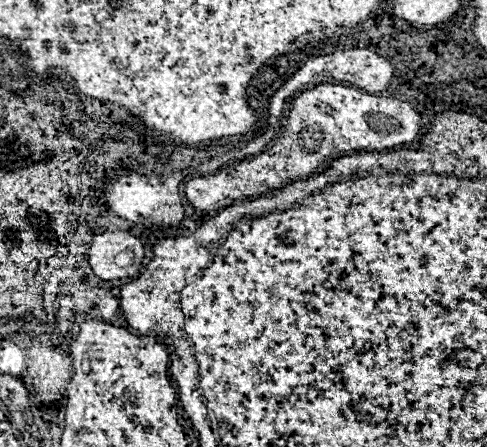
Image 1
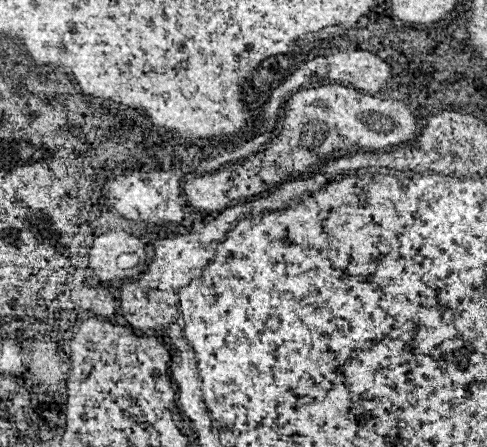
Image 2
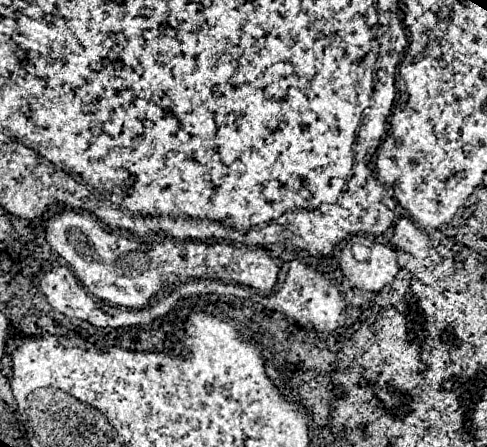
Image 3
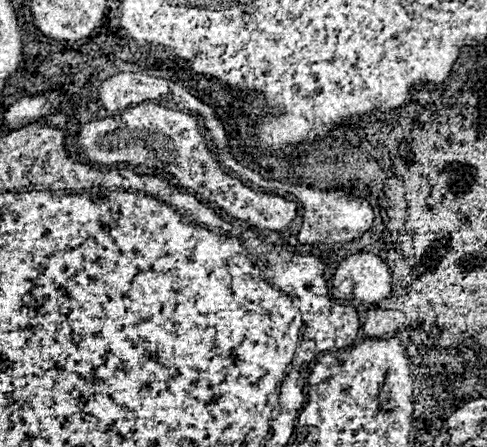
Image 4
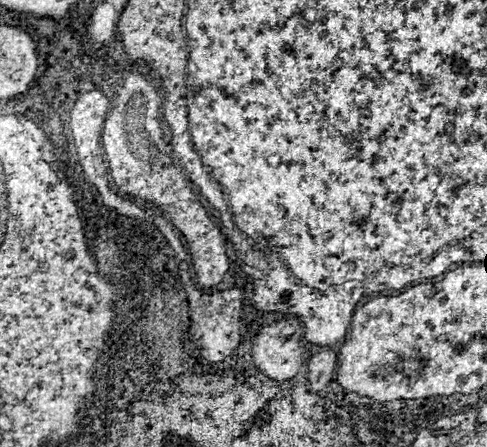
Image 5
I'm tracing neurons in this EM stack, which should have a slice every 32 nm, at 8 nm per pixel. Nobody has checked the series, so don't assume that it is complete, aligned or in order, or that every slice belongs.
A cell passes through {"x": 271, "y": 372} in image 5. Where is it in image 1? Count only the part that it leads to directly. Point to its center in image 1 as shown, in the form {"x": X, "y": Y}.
{"x": 105, "y": 249}

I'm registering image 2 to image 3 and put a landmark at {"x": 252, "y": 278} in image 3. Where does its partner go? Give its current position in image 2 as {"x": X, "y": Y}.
{"x": 207, "y": 182}

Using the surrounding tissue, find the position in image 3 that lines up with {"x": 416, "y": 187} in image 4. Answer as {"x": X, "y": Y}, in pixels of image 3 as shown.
{"x": 364, "y": 370}

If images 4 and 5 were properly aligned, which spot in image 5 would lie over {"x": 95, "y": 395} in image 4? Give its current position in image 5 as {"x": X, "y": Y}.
{"x": 392, "y": 82}

